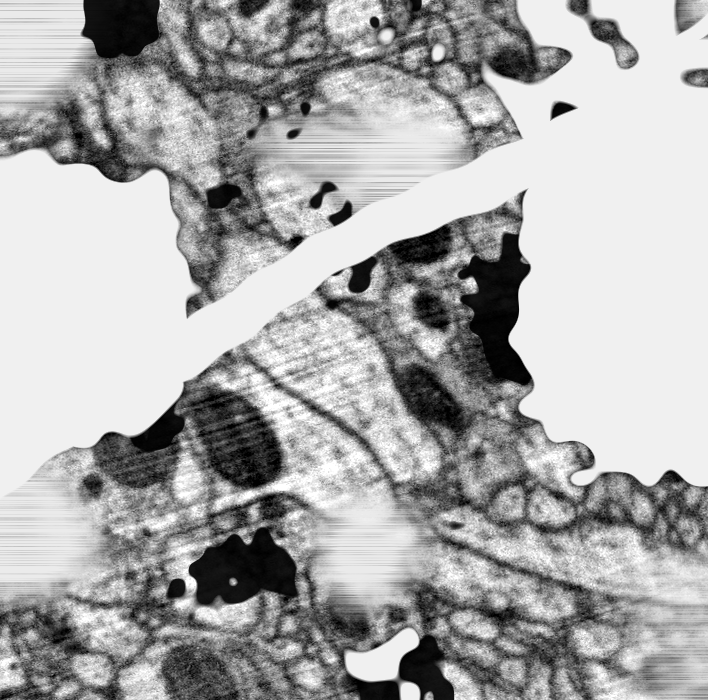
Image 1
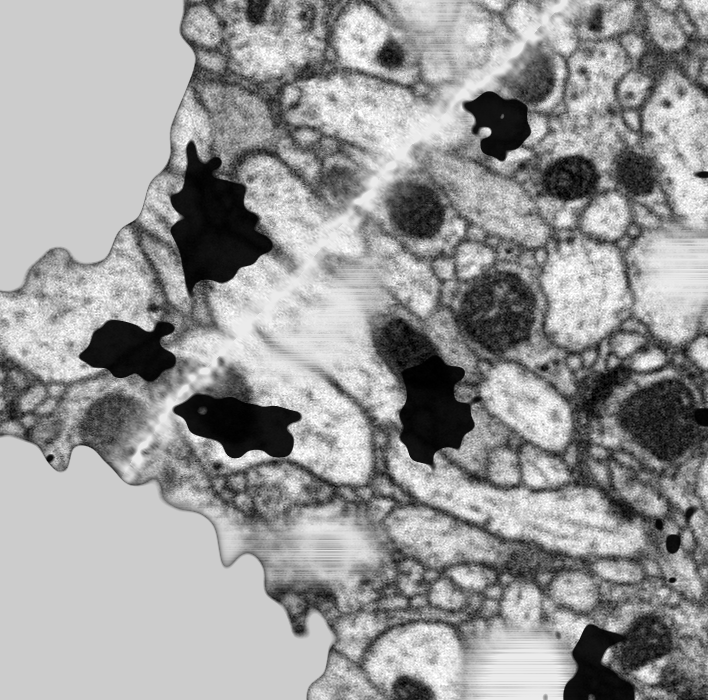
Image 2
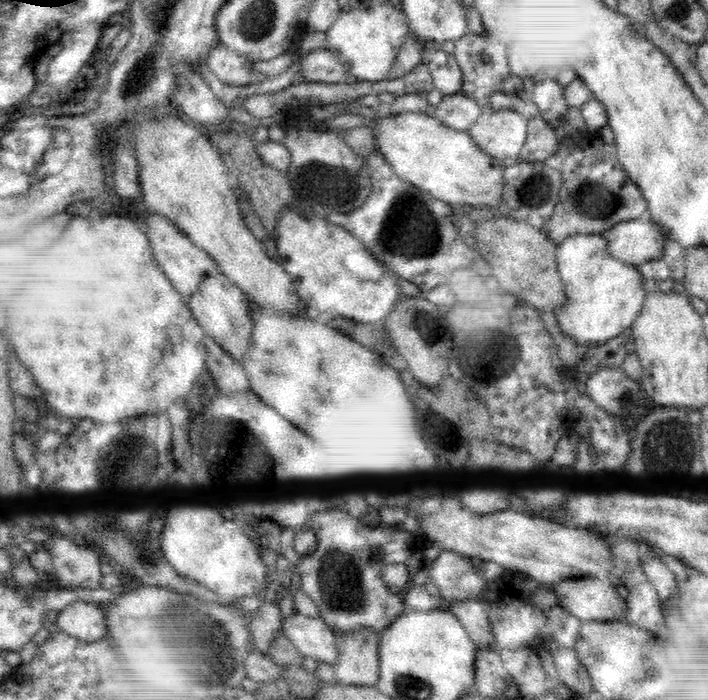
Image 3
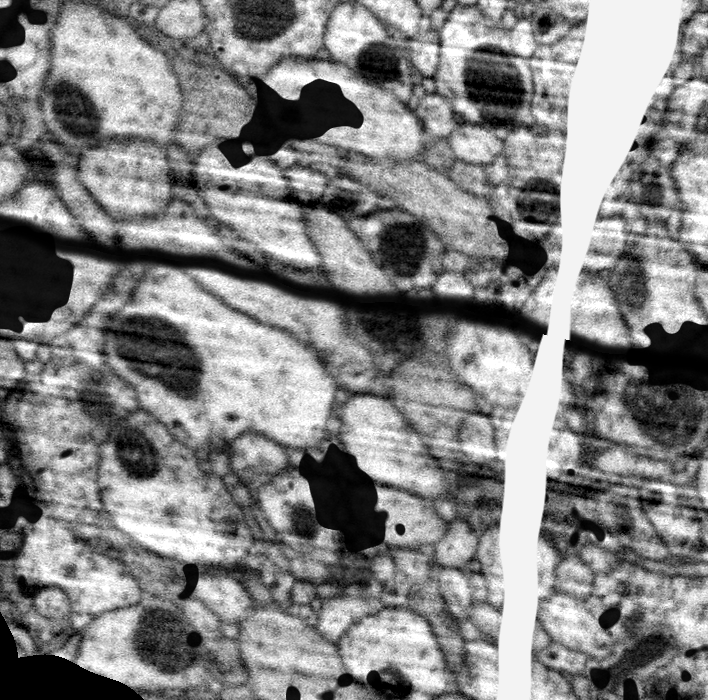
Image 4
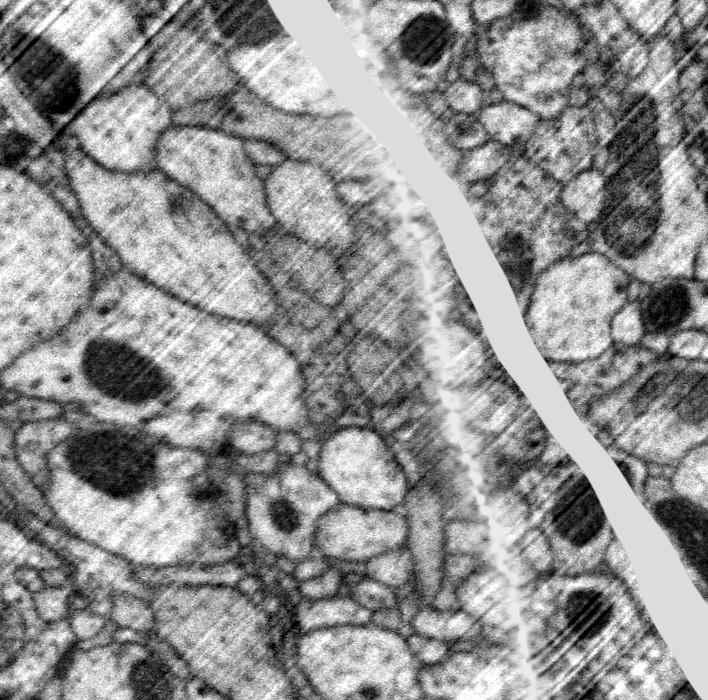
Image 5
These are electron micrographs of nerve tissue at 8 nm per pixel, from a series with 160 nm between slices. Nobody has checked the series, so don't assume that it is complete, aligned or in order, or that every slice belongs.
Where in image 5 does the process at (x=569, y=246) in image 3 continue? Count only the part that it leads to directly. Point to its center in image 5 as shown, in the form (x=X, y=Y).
(x=569, y=317)

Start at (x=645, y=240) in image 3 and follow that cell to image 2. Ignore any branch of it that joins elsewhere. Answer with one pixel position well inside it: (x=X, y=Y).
(x=609, y=215)

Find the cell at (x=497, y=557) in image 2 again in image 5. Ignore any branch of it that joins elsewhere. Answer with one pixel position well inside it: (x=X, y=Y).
(x=350, y=534)

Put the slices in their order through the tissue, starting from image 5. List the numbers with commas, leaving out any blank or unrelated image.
5, 4, 2, 1, 3

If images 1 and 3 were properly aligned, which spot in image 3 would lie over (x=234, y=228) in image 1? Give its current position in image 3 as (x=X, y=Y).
(x=245, y=266)

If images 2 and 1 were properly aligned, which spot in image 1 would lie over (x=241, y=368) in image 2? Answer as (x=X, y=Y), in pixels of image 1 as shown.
(x=250, y=399)

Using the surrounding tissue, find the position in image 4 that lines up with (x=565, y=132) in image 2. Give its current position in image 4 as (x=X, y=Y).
(x=533, y=153)

